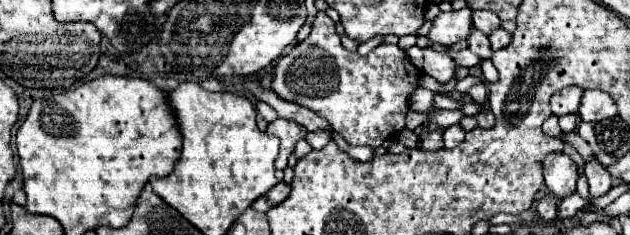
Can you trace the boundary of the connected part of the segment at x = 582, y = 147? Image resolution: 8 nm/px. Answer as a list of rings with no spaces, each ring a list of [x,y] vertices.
[[[572,131],[572,133],[562,133],[558,139],[560,139],[564,145],[574,147],[574,149],[582,155],[584,161],[588,161],[588,157],[592,157],[592,149],[590,149],[590,145],[588,145],[576,131]]]

